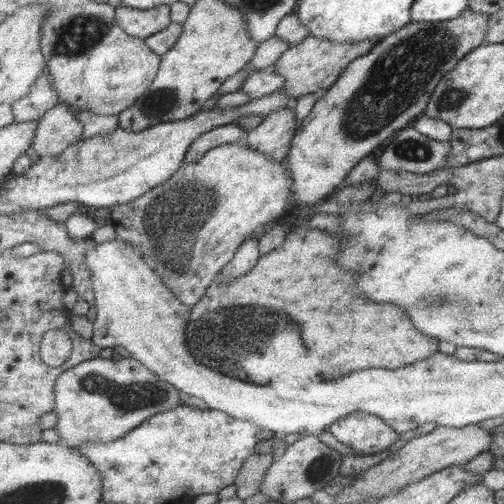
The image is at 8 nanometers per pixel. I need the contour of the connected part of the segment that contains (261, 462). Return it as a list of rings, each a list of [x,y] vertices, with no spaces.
[[[271,452],[267,454],[253,453],[248,456],[243,465],[237,471],[237,476],[232,483],[237,487],[236,497],[249,502],[257,493],[257,487],[261,485],[265,472],[273,462]]]

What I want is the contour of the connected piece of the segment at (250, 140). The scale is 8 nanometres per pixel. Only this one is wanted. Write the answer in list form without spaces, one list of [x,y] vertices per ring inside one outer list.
[[[283,107],[265,115],[256,128],[245,135],[245,144],[272,159],[285,159],[296,128],[293,108]]]

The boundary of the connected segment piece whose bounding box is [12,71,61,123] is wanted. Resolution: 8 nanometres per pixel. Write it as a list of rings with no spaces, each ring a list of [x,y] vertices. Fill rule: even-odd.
[[[49,71],[41,75],[32,86],[30,93],[12,104],[17,123],[41,120],[43,115],[59,105],[58,92],[50,81]]]

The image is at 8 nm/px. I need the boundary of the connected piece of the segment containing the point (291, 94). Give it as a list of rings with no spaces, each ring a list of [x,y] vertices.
[[[307,36],[307,39],[302,40],[299,44],[289,45],[289,48],[272,65],[273,73],[283,77],[283,82],[278,90],[282,90],[292,100],[311,92],[322,93],[335,82],[337,75],[345,70],[345,66],[349,62],[367,54],[372,46],[380,40],[361,40],[359,42],[335,44],[330,40]]]

